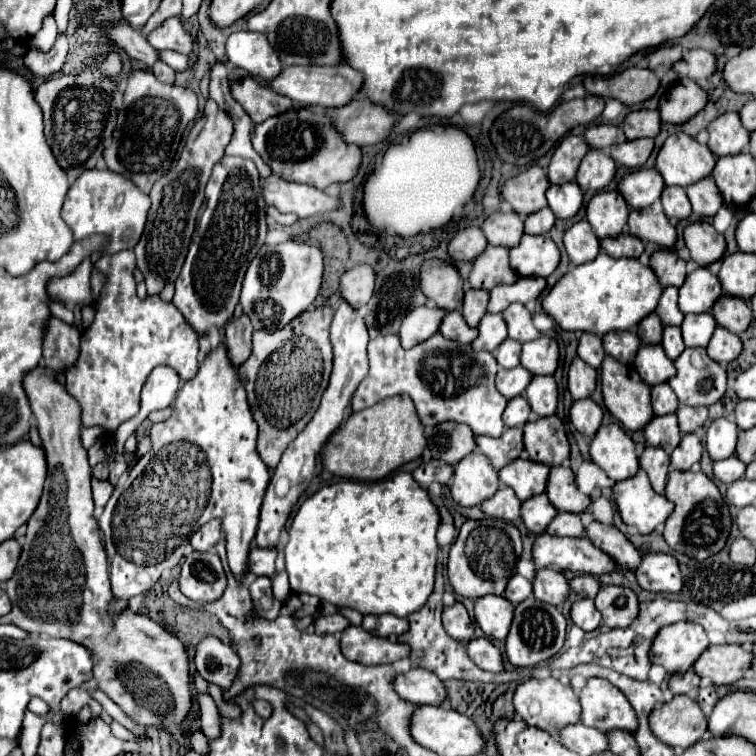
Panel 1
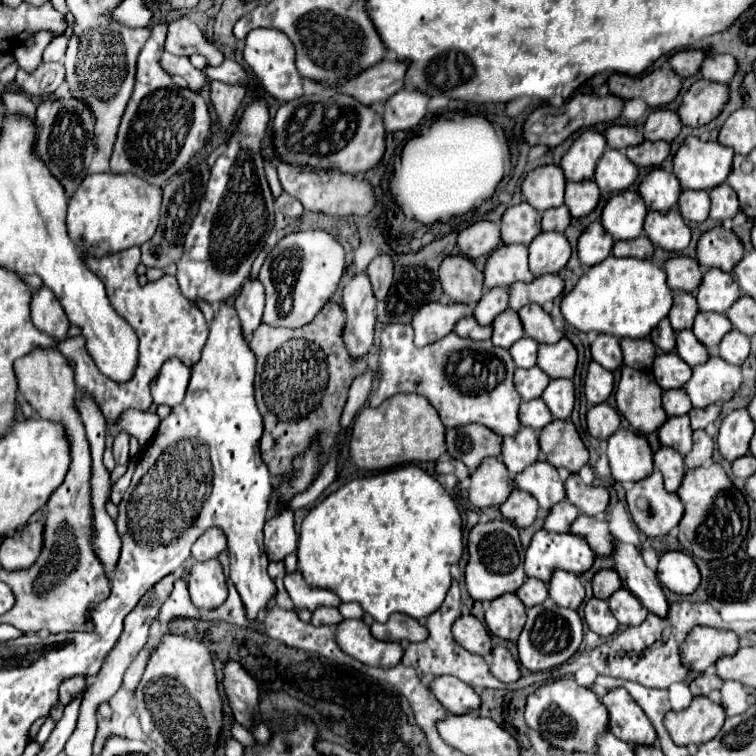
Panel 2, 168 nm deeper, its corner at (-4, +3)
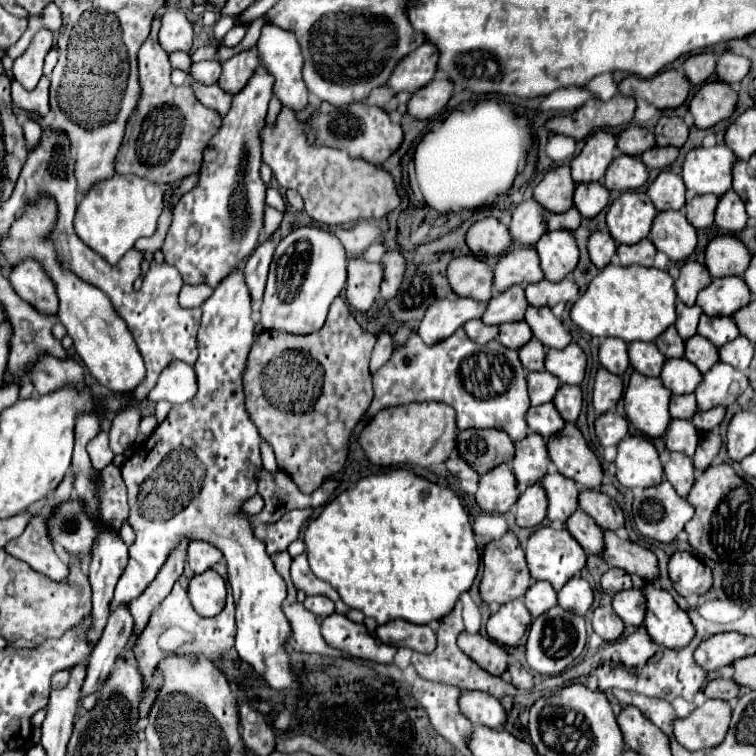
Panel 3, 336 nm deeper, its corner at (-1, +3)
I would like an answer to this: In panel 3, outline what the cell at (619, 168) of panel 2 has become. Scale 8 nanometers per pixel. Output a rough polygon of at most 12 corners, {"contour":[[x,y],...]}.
{"contour":[[620,154],[604,178],[608,190],[638,190],[648,182],[640,158]]}

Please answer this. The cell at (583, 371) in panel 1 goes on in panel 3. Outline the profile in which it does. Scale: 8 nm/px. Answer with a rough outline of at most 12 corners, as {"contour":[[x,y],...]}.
{"contour":[[600,368],[594,384],[594,410],[614,410],[624,392],[622,378]]}

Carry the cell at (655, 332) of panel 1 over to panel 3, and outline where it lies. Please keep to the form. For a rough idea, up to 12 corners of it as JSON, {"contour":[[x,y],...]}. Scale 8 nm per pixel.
{"contour":[[668,328],[656,346],[666,358],[684,356],[684,340]]}

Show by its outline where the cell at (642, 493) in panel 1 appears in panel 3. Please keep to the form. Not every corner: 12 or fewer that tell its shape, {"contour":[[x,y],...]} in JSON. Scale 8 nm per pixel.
{"contour":[[664,480],[634,498],[644,536],[672,542],[694,508]]}

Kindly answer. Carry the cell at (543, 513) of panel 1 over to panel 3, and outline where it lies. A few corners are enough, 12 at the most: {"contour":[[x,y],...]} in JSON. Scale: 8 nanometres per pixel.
{"contour":[[582,510],[566,522],[568,532],[590,554],[604,550],[604,530]]}

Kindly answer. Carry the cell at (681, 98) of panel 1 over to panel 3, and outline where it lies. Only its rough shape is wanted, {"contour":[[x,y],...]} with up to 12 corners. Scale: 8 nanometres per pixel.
{"contour":[[708,82],[690,102],[698,128],[712,128],[734,114],[738,92]]}

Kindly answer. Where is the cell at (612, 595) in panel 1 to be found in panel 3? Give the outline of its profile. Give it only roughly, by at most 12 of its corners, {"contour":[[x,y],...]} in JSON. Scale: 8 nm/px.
{"contour":[[640,588],[618,592],[612,608],[624,624],[642,626],[646,596]]}

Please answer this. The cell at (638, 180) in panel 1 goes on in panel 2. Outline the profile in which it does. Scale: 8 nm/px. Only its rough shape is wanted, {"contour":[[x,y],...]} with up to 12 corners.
{"contour":[[653,168],[639,184],[649,210],[677,204],[681,184],[673,172]]}

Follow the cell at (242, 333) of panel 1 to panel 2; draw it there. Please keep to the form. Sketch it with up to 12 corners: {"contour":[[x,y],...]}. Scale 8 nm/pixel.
{"contour":[[245,282],[233,306],[243,336],[261,324],[263,286]]}

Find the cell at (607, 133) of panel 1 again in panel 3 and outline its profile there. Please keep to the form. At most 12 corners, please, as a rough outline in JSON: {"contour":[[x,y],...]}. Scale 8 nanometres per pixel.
{"contour":[[628,126],[618,136],[624,154],[640,156],[656,146],[654,134],[642,126]]}

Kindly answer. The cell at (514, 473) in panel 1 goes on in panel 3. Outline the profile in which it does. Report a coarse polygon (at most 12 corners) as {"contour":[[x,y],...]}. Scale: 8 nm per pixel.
{"contour":[[558,472],[542,478],[548,520],[578,510],[578,484]]}

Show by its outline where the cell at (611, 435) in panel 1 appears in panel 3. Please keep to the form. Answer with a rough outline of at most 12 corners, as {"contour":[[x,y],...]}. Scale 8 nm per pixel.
{"contour":[[646,436],[618,444],[616,478],[624,488],[662,482],[658,450]]}

